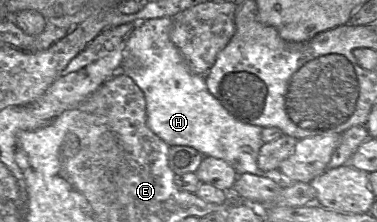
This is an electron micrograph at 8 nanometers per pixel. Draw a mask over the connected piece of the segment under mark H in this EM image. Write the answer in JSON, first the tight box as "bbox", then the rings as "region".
{"bbox":[123,17,286,183],"region":[[[171,17],[135,20],[137,27],[130,33],[126,43],[127,56],[123,59],[124,75],[132,78],[145,95],[147,124],[169,146],[190,146],[204,156],[222,159],[229,163],[238,175],[251,173],[268,177],[277,183],[286,180],[279,170],[265,172],[257,165],[257,156],[264,142],[262,127],[242,123],[232,117],[208,90],[205,75],[193,72],[179,49],[170,40]]]}

